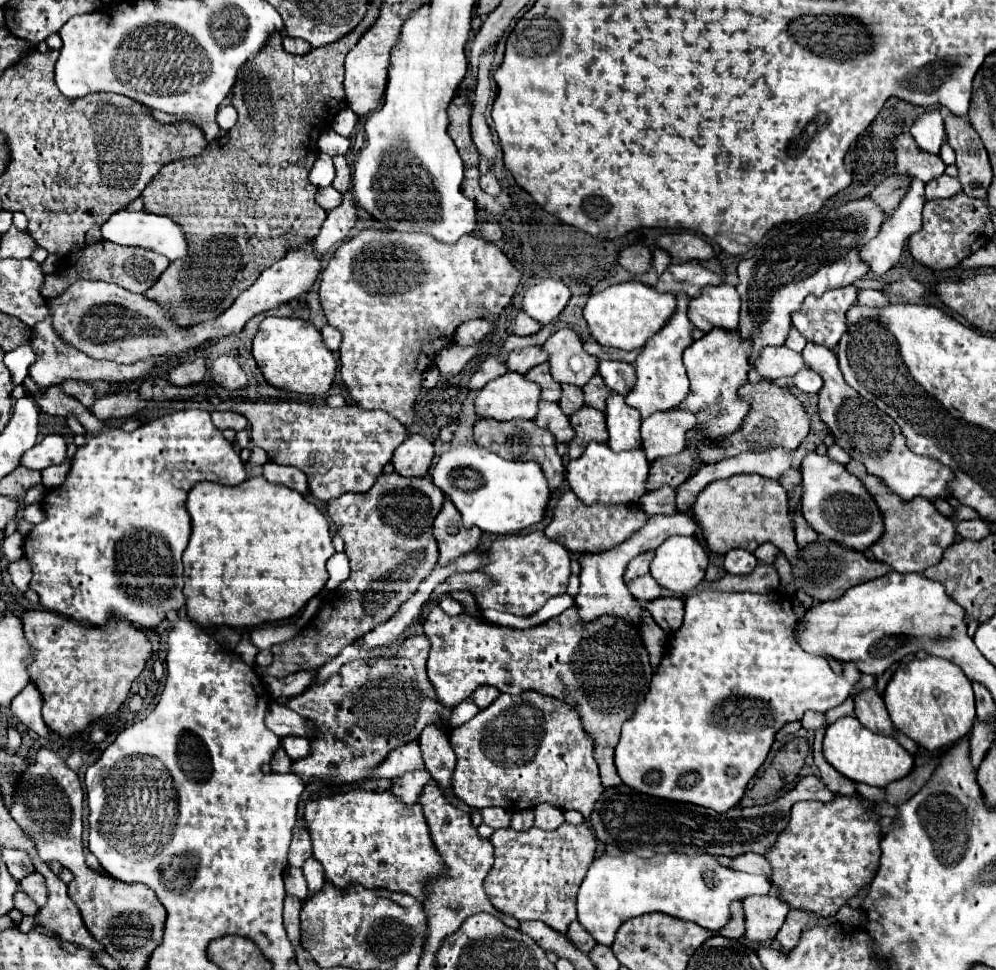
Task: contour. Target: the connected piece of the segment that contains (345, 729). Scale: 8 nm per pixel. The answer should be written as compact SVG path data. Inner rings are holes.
M417 635L399 645L391 659L375 659L375 663L347 663L339 675L325 685L311 685L299 697L291 697L285 705L299 715L319 723L319 735L311 737L311 753L293 763L291 771L307 781L319 779L325 785L353 783L367 779L371 767L379 765L393 747L419 737L425 725L437 723L447 733L447 713L451 709L437 703L425 673L429 655L427 635Z

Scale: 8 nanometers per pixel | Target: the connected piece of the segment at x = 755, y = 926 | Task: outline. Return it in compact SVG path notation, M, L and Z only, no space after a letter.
M761 895L743 899L745 911L745 939L751 943L769 943L781 929L789 905L779 897Z

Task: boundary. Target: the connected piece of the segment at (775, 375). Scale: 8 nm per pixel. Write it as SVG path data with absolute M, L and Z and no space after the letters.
M781 345L781 347L765 347L759 359L755 361L755 367L765 379L781 379L793 377L797 371L807 367L807 363L803 363L801 353Z

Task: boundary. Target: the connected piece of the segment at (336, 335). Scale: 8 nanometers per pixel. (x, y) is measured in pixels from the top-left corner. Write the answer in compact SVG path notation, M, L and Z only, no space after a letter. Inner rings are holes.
M325 325L325 327L321 329L321 333L323 333L325 345L327 345L331 351L339 351L339 347L341 347L341 333L339 333L335 327L331 327L331 325Z

